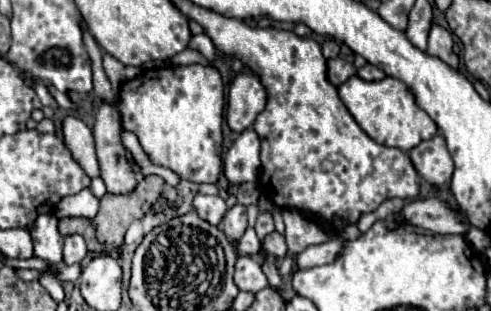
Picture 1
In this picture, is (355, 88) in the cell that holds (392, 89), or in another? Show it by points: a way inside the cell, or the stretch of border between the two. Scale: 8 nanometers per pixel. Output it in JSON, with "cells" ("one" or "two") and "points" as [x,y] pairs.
{"cells":"one","points":[[391,96]]}

